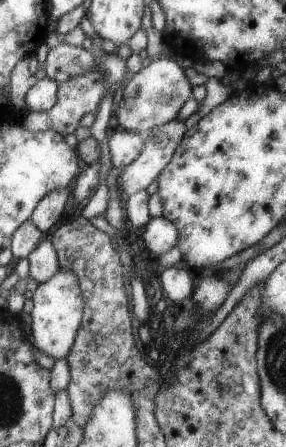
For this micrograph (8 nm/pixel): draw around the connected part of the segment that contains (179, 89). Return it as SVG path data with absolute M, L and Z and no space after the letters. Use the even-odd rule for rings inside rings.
M179 58L152 60L148 67L142 68L129 79L124 87L124 97L114 116L119 127L125 131L148 133L176 119L179 110L190 99L192 93L193 87L180 65Z

